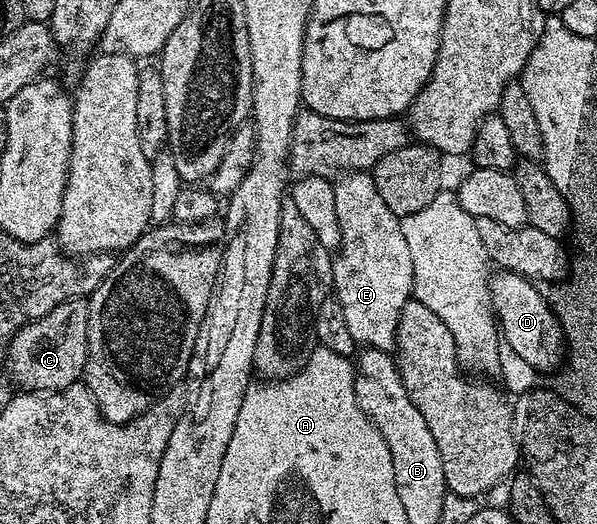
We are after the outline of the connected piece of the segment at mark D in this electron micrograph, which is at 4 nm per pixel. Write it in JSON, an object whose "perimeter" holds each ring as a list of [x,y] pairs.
{"perimeter":[[[508,272],[494,273],[489,284],[493,312],[497,315],[497,325],[504,345],[515,348],[515,352],[523,356],[523,360],[527,360],[527,364],[532,366],[534,371],[556,371],[567,354],[565,334],[561,331],[550,299],[546,295],[544,298],[536,289],[540,290],[522,274]]]}

